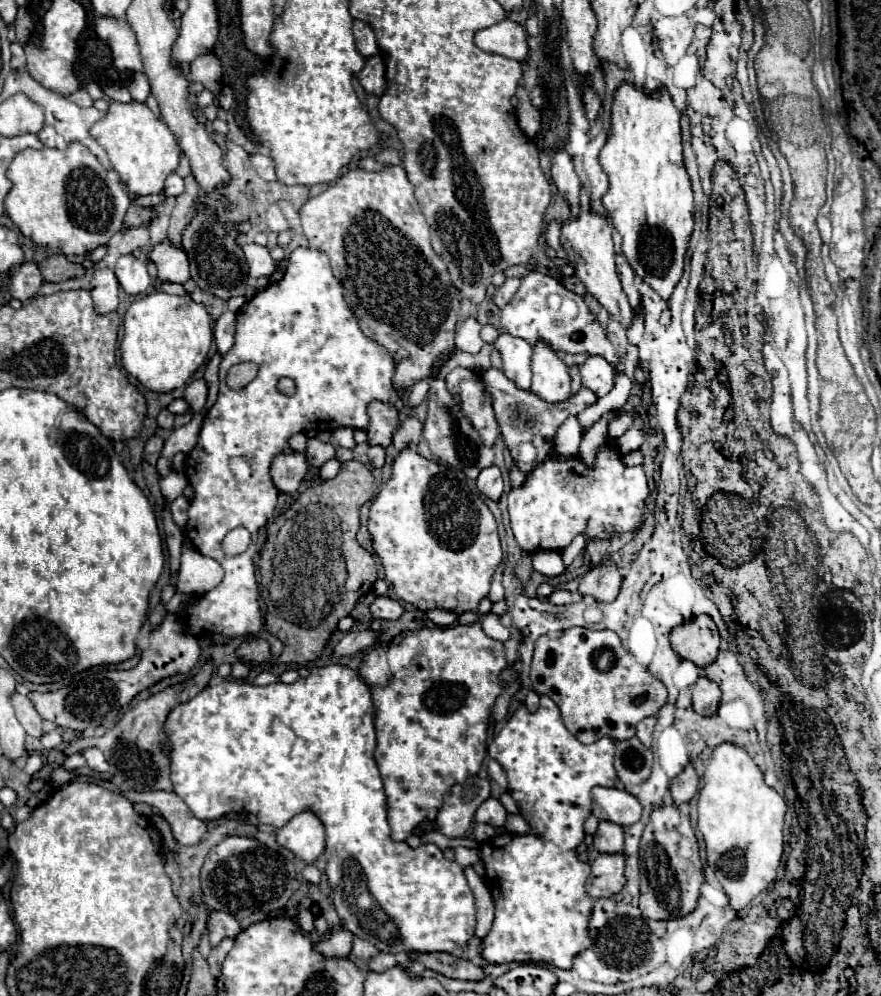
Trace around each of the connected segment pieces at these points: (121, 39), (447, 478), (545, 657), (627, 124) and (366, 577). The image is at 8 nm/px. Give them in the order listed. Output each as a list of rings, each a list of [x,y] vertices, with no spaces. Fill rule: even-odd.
[[[95,17],[95,33],[111,45],[115,67],[143,71],[135,35],[125,19],[115,17]]]
[[[405,447],[395,457],[391,479],[371,503],[369,533],[373,549],[385,569],[385,579],[391,583],[397,597],[421,611],[435,607],[457,613],[475,611],[479,601],[489,595],[491,577],[503,559],[497,523],[489,507],[479,495],[471,493],[455,475],[451,475],[447,467],[425,459],[415,447]]]
[[[585,627],[565,629],[559,637],[543,635],[535,645],[533,665],[531,665],[531,687],[553,699],[557,703],[565,727],[581,741],[595,743],[601,737],[611,737],[615,741],[625,741],[635,737],[635,725],[651,715],[657,715],[659,709],[667,703],[667,687],[655,679],[643,665],[633,657],[627,657],[627,651],[621,645],[621,639],[613,631],[591,631]]]
[[[621,83],[613,95],[611,129],[605,147],[601,149],[601,167],[609,175],[609,191],[603,197],[607,215],[623,237],[623,253],[637,275],[643,277],[663,299],[669,299],[673,287],[679,283],[685,265],[685,251],[693,231],[693,189],[681,155],[681,111],[673,105],[665,87],[655,95],[633,83]]]
[[[347,461],[341,465],[337,477],[303,491],[283,515],[267,523],[267,541],[261,549],[259,573],[261,597],[267,605],[267,629],[271,629],[271,633],[275,633],[275,637],[283,643],[283,653],[275,659],[275,663],[305,665],[315,661],[335,633],[339,619],[347,617],[355,603],[363,595],[371,593],[373,583],[377,581],[377,555],[365,551],[357,543],[355,535],[359,529],[359,509],[363,503],[371,501],[373,495],[375,477],[371,475],[369,467],[365,467],[361,461]]]

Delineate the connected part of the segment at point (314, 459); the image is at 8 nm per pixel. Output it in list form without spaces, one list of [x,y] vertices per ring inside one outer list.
[[[309,439],[305,457],[307,457],[309,465],[321,467],[325,461],[335,457],[335,447],[331,443],[325,443],[325,441],[319,441],[319,439]]]

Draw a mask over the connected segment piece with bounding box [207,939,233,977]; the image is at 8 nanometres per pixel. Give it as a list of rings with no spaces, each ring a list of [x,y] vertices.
[[[223,939],[217,947],[211,949],[211,953],[209,953],[209,957],[207,957],[207,963],[209,963],[211,973],[213,973],[215,977],[221,973],[221,963],[223,963],[225,955],[227,955],[231,949],[233,949],[233,939]]]

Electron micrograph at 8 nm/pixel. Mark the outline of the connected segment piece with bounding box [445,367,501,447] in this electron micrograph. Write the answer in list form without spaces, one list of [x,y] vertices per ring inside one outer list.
[[[457,367],[447,375],[445,383],[447,383],[449,393],[457,397],[465,417],[471,419],[471,423],[477,429],[477,433],[481,435],[483,443],[487,447],[491,447],[501,433],[499,433],[499,425],[495,421],[491,397],[487,393],[481,377],[469,369]]]

